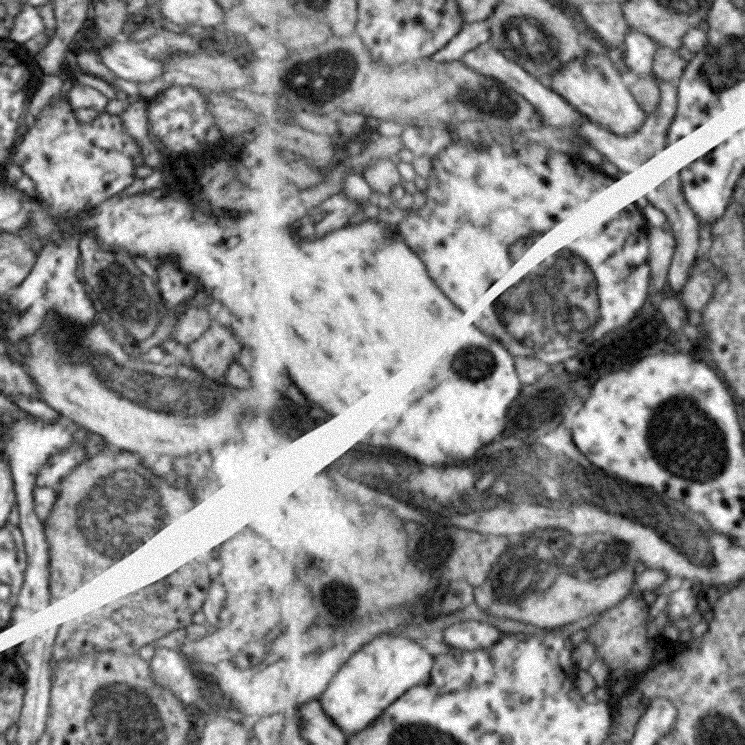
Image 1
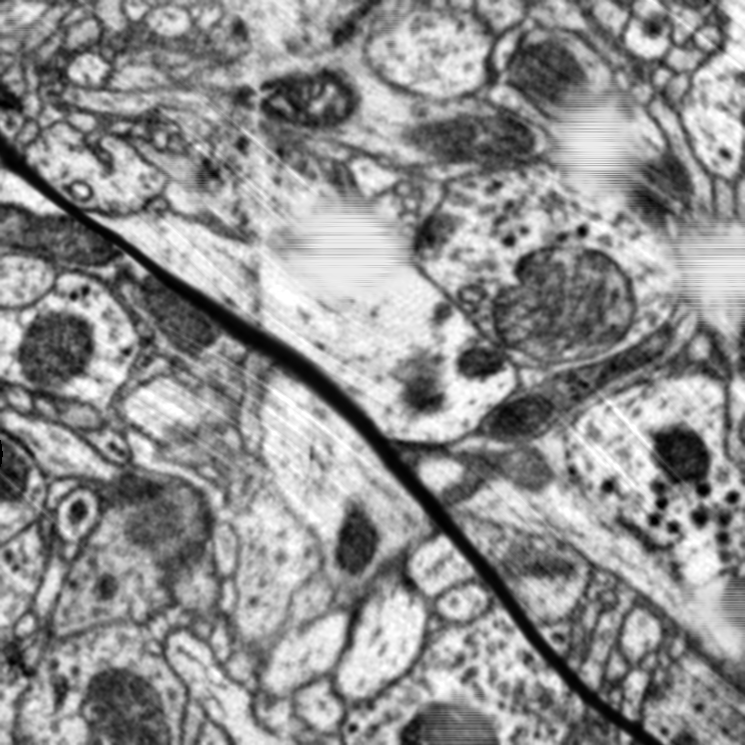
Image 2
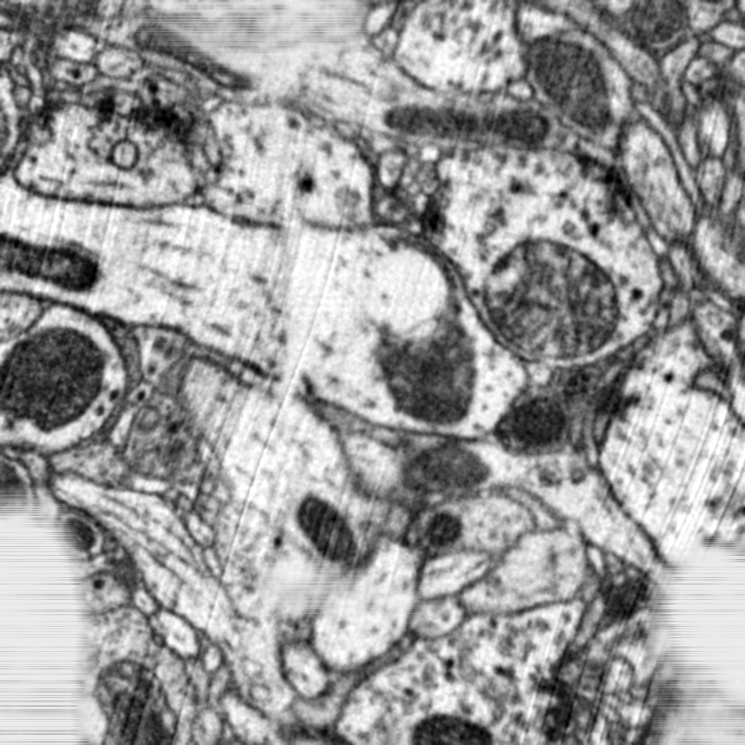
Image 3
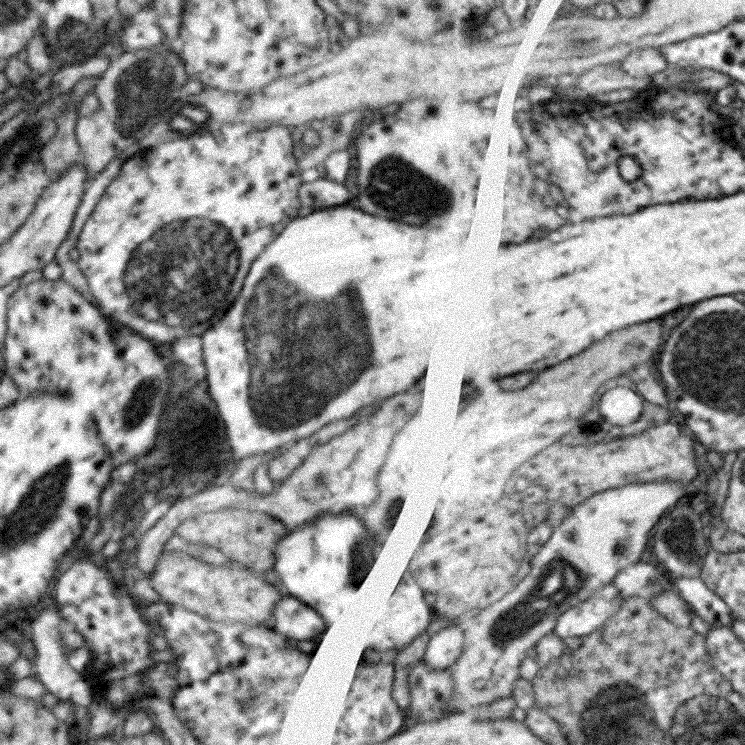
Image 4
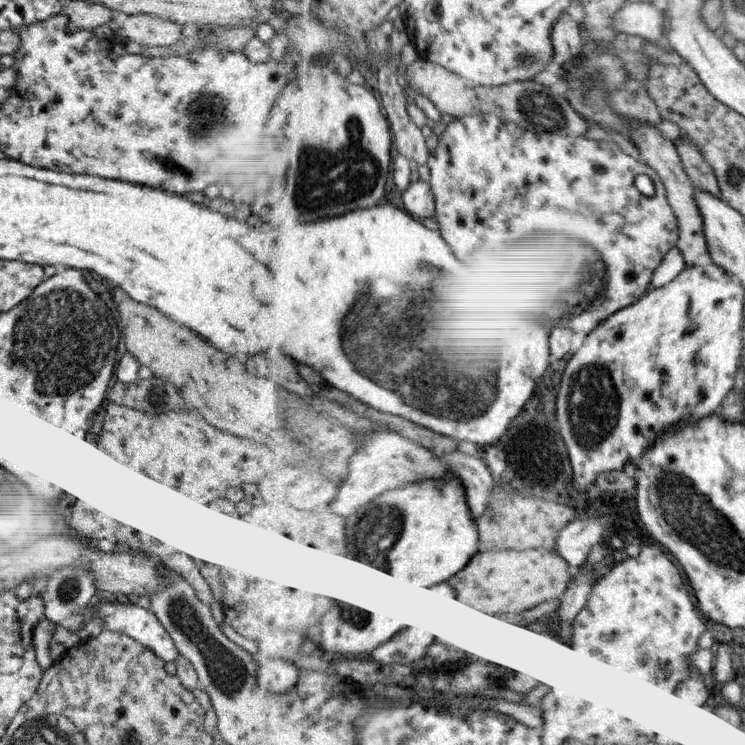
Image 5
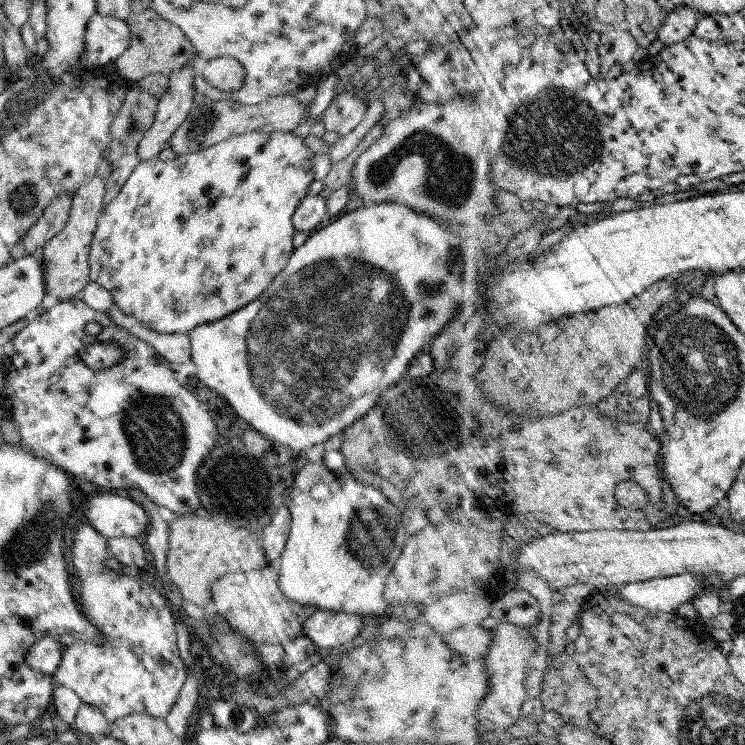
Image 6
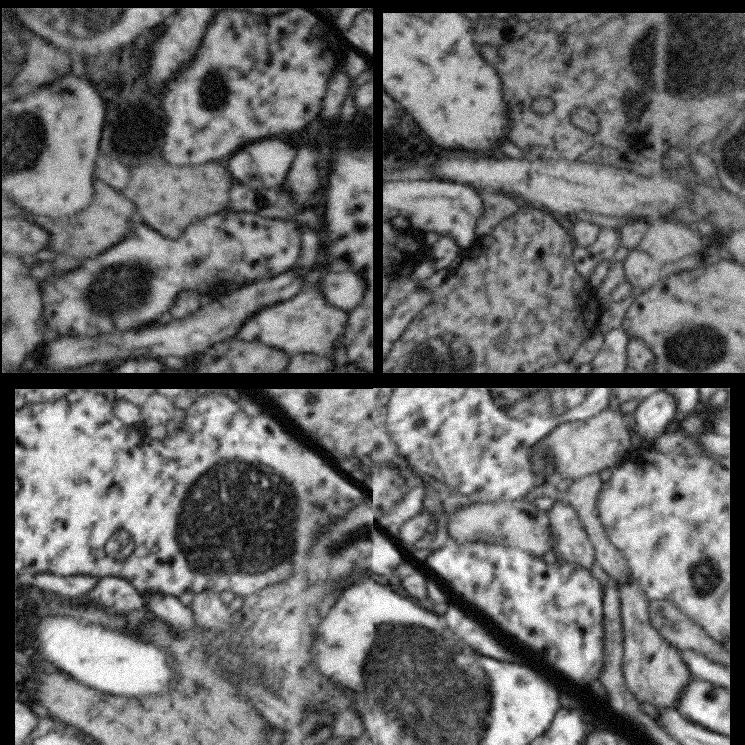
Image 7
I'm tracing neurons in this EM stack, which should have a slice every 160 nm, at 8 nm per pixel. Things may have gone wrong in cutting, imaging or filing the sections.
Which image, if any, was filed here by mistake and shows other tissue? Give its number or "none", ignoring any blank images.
none

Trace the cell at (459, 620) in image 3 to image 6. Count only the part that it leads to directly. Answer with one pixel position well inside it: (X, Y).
(327, 630)

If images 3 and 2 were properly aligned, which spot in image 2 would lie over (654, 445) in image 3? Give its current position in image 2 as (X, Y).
(633, 449)

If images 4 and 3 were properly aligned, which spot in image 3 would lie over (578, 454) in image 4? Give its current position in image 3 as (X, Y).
(185, 461)

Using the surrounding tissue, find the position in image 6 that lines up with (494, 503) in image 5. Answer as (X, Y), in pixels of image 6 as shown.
(268, 527)

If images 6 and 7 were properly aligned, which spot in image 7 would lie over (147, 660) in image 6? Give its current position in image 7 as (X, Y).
(235, 295)

